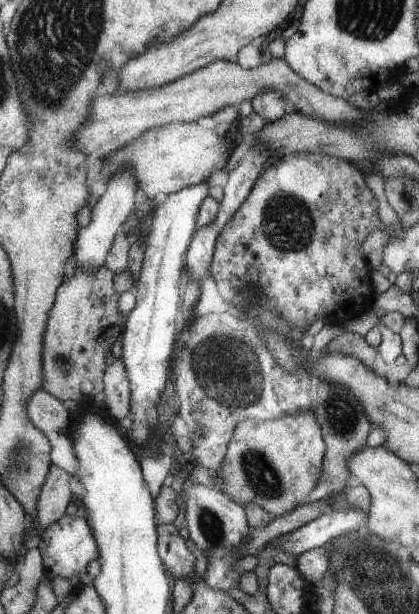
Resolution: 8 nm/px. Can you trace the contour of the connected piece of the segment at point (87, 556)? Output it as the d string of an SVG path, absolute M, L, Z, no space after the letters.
M65 515L60 521L49 526L41 537L45 540L46 548L43 550L44 572L53 577L72 579L78 575L87 575L87 566L100 557L99 545L94 537L93 528L86 518Z

